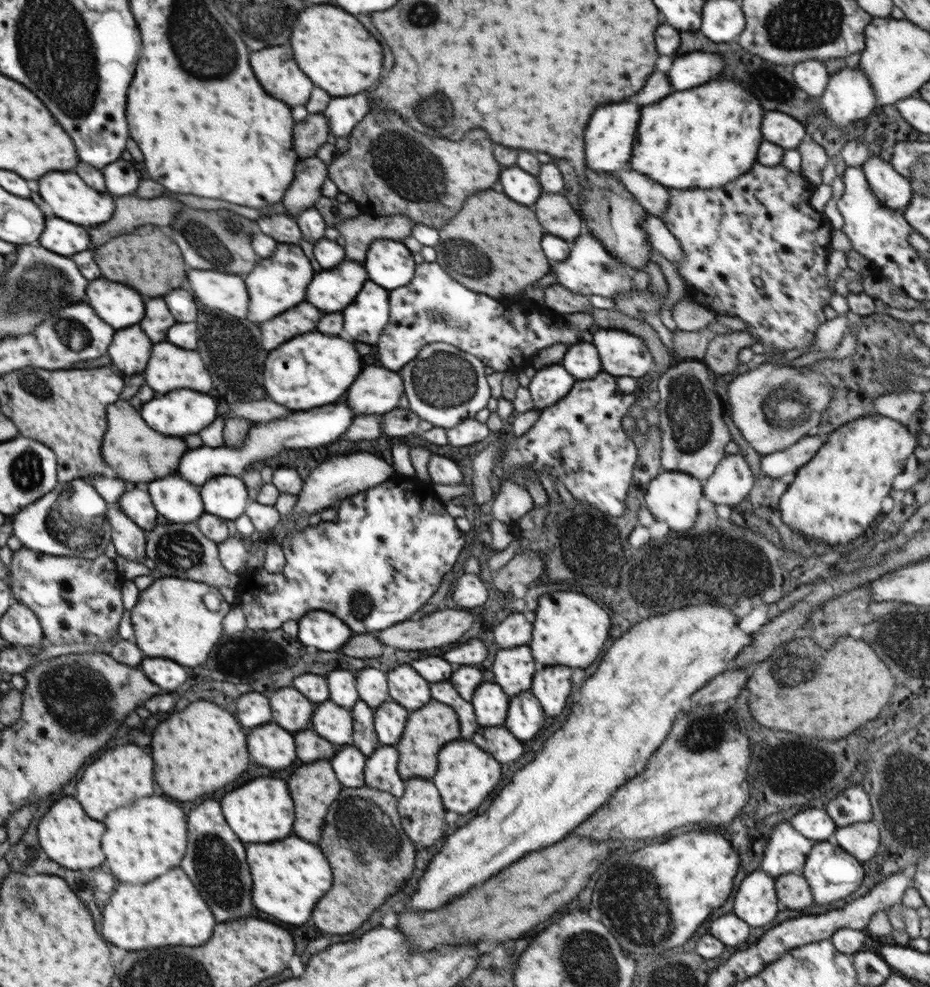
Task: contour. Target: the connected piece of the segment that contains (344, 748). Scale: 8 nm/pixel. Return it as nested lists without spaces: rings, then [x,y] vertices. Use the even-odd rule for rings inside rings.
[[[342,745],[330,759],[337,779],[342,787],[360,788],[365,784],[365,762],[367,756],[356,746]]]

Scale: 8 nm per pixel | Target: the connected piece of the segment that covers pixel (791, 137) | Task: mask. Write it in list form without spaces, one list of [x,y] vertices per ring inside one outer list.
[[[768,112],[762,122],[764,140],[783,149],[796,149],[805,135],[805,126],[789,114]]]

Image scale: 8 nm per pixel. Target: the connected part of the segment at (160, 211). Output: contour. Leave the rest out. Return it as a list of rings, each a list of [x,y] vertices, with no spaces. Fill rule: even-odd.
[[[130,194],[130,196],[114,198],[114,202],[116,202],[114,216],[104,226],[90,230],[94,246],[108,242],[108,238],[128,234],[142,224],[170,226],[172,220],[176,218],[178,210],[182,208],[182,204],[176,198],[170,198],[170,196],[136,198],[134,194]]]

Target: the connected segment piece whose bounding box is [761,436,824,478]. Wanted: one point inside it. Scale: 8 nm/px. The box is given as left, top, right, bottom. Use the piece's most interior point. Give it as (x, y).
(775, 465)

